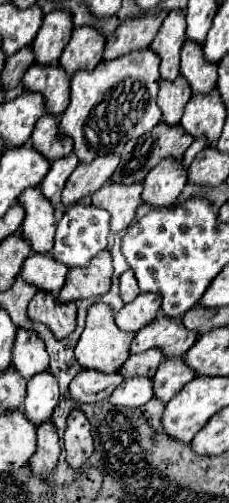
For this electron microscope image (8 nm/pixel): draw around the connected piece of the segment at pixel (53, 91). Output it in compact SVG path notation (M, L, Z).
M32 63L22 79L28 91L40 91L46 97L46 111L62 115L70 103L70 77L60 65Z

